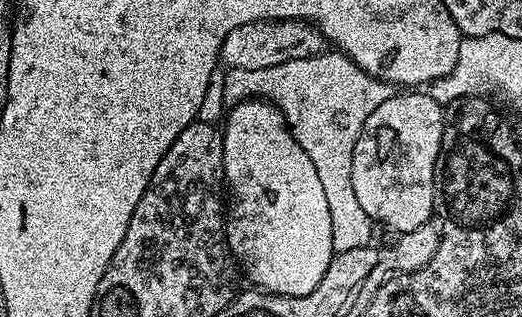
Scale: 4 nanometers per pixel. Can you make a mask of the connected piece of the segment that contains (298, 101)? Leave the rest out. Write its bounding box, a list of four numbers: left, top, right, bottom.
[223,52,395,254]

